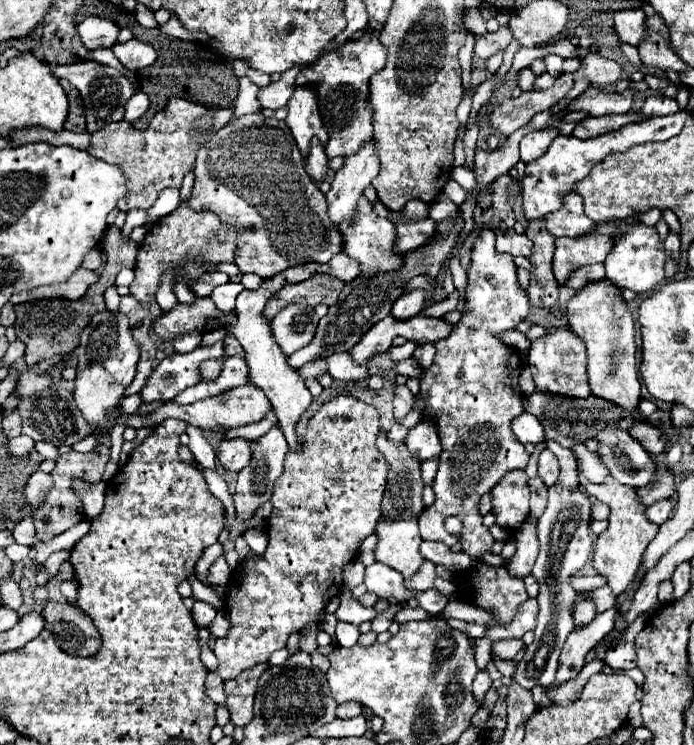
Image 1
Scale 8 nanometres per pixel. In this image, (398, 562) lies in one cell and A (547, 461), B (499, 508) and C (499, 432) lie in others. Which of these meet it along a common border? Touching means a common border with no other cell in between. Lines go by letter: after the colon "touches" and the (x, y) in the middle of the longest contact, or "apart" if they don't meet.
A: apart
B: apart
C: touches (418, 530)

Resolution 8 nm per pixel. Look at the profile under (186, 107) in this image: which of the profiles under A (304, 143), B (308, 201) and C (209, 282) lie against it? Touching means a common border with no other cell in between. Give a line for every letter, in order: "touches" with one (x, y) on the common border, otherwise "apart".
A: apart
B: touches (208, 141)
C: apart

